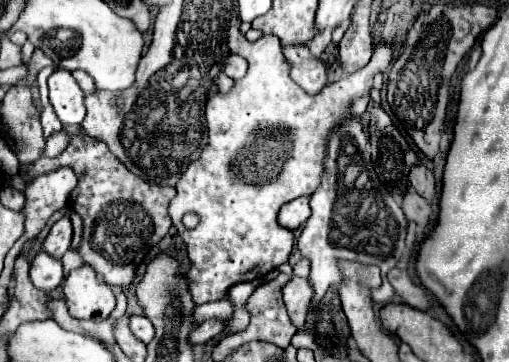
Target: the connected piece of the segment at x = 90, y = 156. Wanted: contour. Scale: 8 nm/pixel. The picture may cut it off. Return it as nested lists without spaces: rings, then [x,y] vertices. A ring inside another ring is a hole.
[[[79,124],[63,126],[63,132],[69,134],[69,146],[65,152],[57,158],[41,158],[27,164],[19,170],[19,176],[27,182],[27,178],[53,172],[61,166],[69,166],[77,174],[79,182],[69,194],[69,206],[83,220],[83,236],[77,252],[83,262],[93,266],[111,286],[125,288],[133,284],[135,270],[143,262],[145,254],[169,232],[171,220],[167,204],[175,196],[175,188],[149,184],[131,174],[105,144],[87,136]]]

